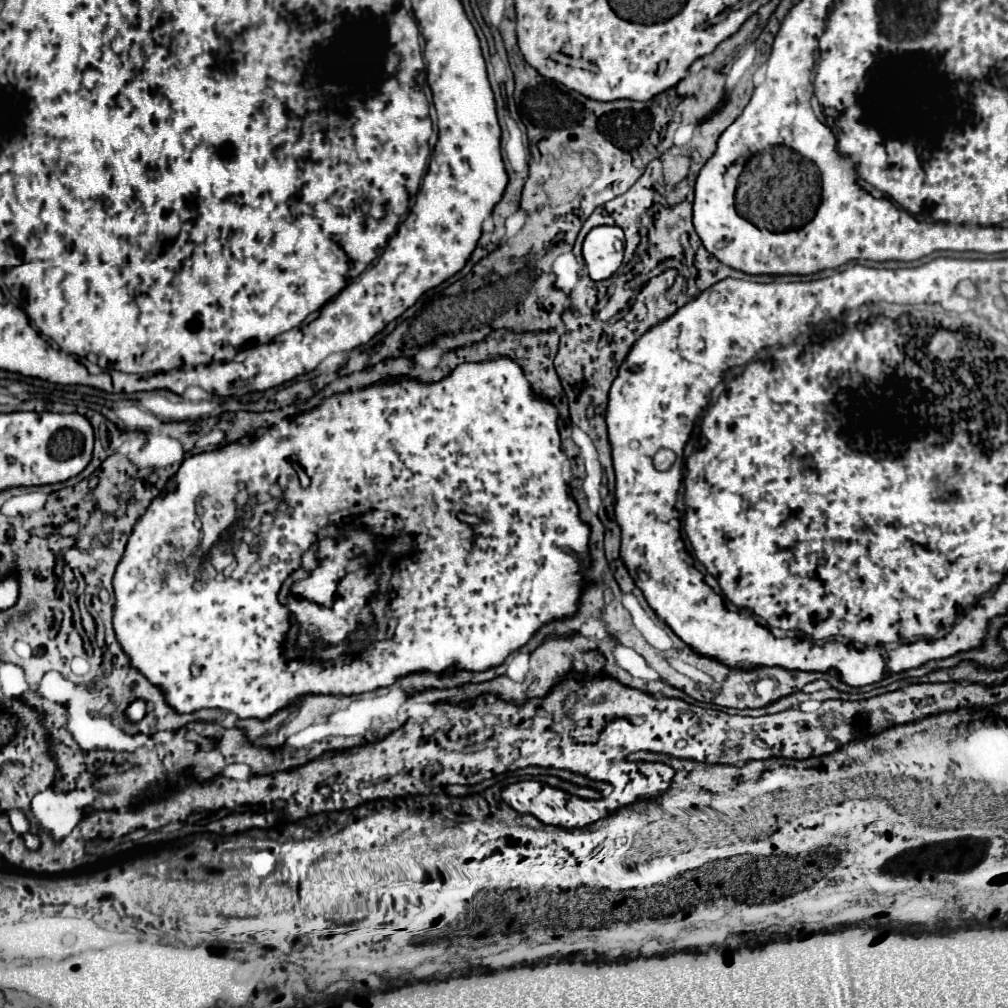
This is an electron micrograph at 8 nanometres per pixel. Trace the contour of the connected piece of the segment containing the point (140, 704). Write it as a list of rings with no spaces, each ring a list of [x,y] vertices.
[[[140,698],[132,700],[132,702],[128,704],[128,708],[124,710],[124,714],[126,714],[126,718],[128,718],[130,722],[142,720],[144,714],[146,714],[146,704],[144,704],[144,700],[140,700]]]

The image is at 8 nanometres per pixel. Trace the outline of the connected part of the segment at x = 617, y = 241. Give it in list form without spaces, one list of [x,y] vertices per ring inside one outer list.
[[[598,226],[588,232],[582,256],[592,280],[610,278],[622,264],[624,232],[618,226]]]

